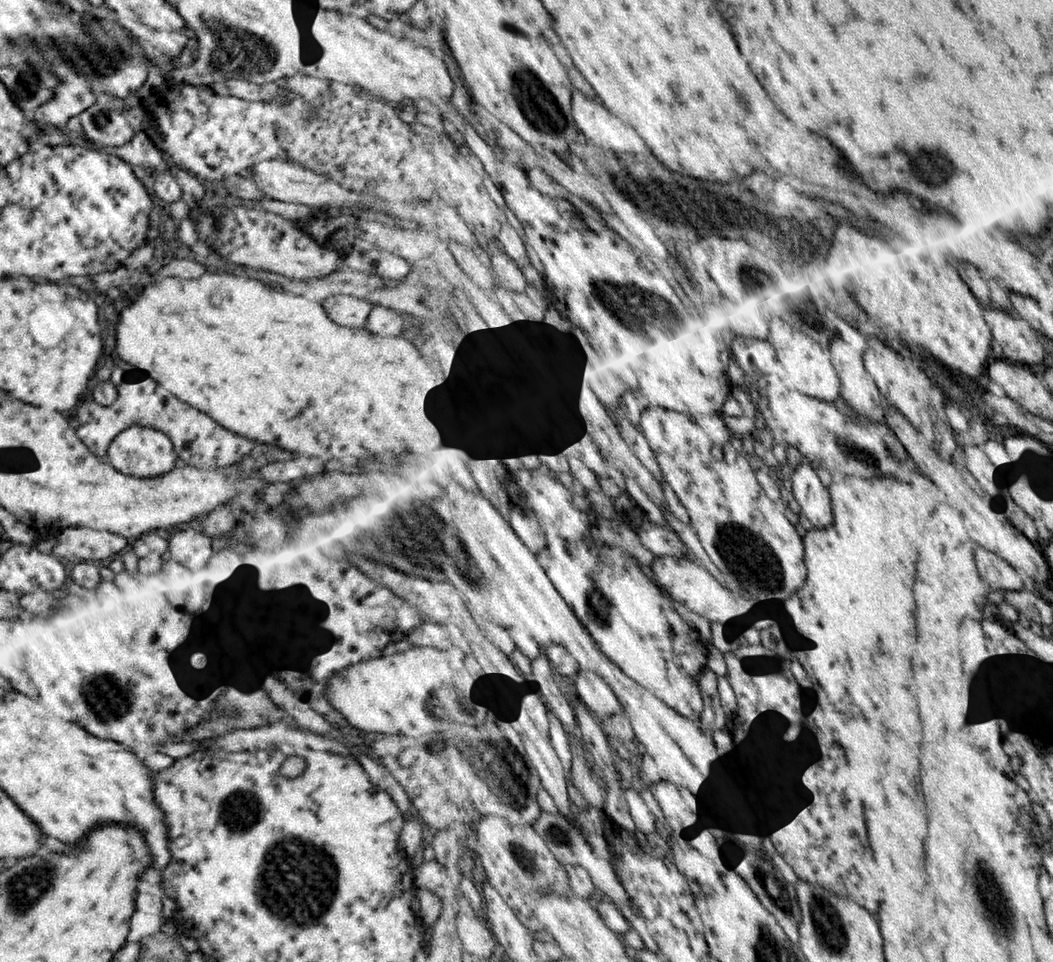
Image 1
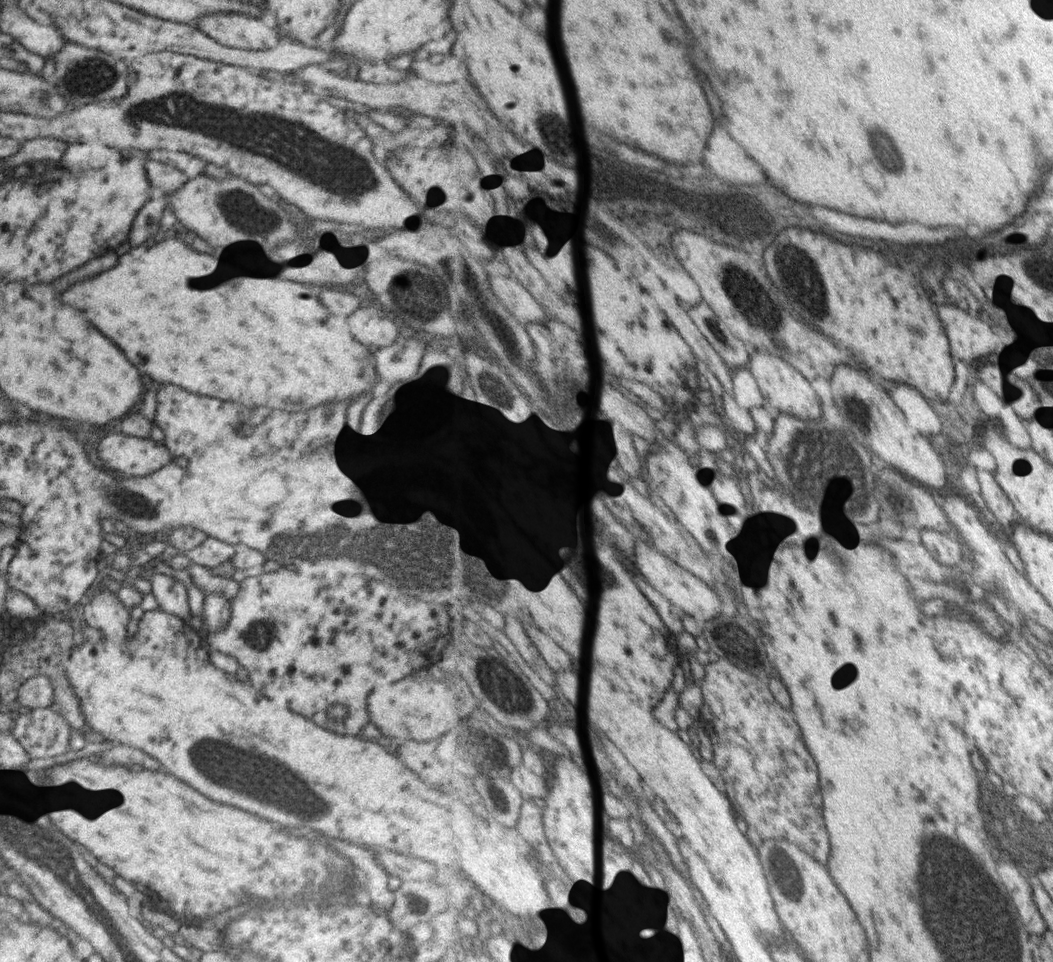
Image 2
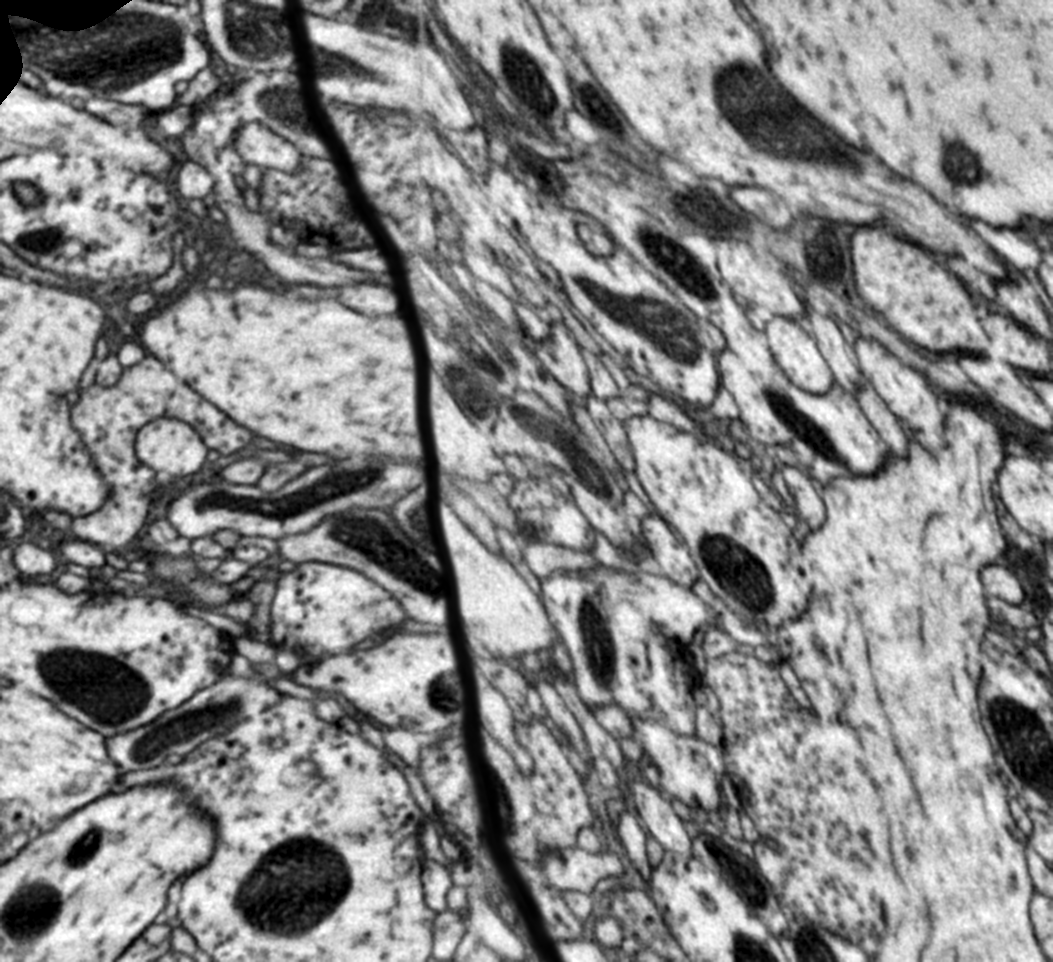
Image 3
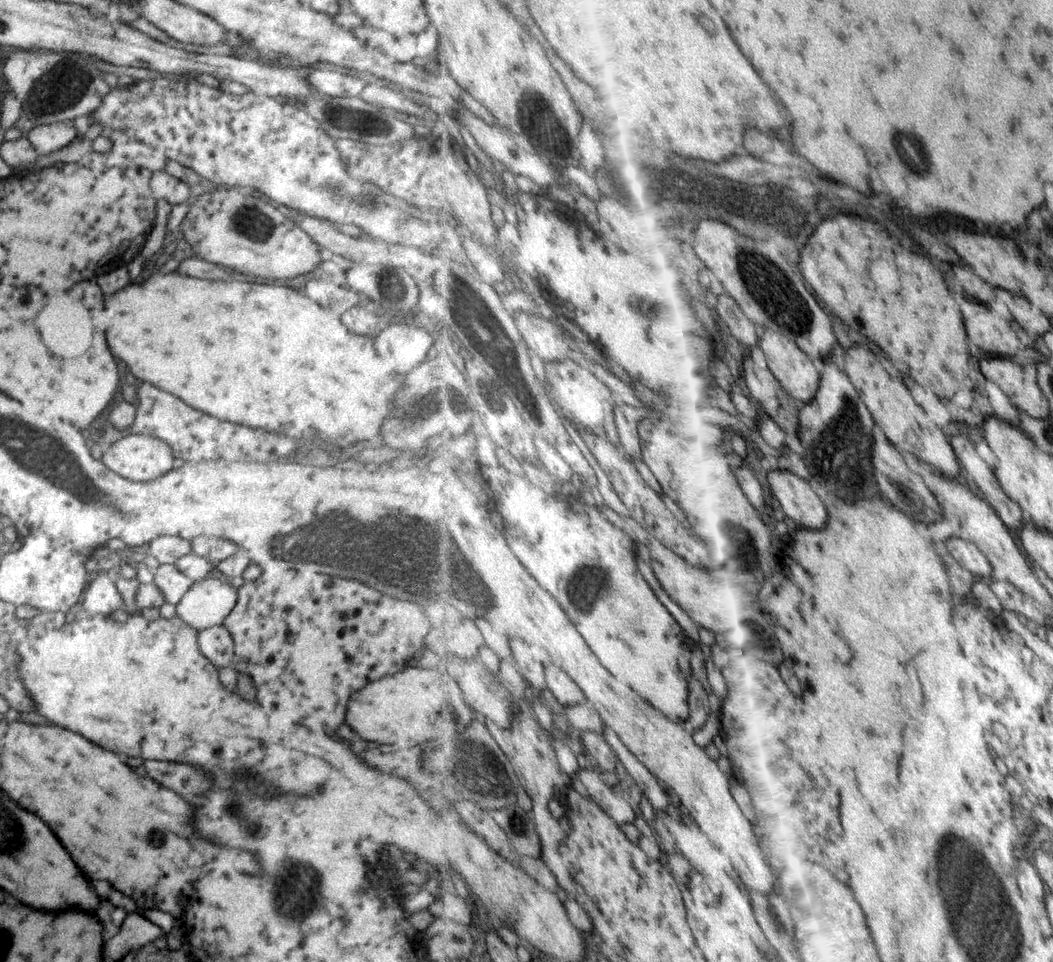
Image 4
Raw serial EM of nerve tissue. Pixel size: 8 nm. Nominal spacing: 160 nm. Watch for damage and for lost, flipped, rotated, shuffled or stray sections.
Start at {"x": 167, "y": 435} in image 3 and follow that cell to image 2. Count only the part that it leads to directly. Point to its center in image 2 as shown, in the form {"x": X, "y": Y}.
{"x": 130, "y": 456}

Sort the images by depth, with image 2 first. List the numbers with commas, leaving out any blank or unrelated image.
2, 4, 1, 3

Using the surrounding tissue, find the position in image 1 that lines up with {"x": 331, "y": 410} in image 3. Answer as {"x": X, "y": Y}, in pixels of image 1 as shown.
{"x": 307, "y": 418}

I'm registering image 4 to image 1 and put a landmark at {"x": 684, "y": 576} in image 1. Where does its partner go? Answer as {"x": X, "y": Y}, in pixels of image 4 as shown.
{"x": 679, "y": 587}

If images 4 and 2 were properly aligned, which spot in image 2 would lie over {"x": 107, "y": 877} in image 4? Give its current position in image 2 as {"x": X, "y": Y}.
{"x": 110, "y": 870}

